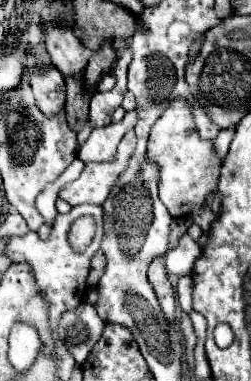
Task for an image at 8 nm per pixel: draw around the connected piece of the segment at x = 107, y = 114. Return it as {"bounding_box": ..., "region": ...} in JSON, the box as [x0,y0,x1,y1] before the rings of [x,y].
{"bounding_box":[89,59,131,129],"region":[[[117,59],[113,73],[117,75],[117,83],[111,91],[105,93],[95,93],[91,97],[91,107],[89,107],[89,123],[93,129],[97,127],[107,127],[111,125],[111,115],[117,107],[121,107],[123,95],[127,93],[127,67],[129,67],[131,59]]]}

